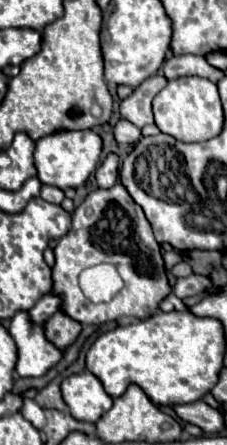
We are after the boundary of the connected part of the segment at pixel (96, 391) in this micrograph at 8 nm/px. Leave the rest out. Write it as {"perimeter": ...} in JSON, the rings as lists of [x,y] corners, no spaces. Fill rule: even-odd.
{"perimeter":[[[73,374],[61,384],[61,394],[71,410],[71,416],[83,422],[97,422],[113,404],[111,396],[103,390],[103,384],[91,374]]]}

